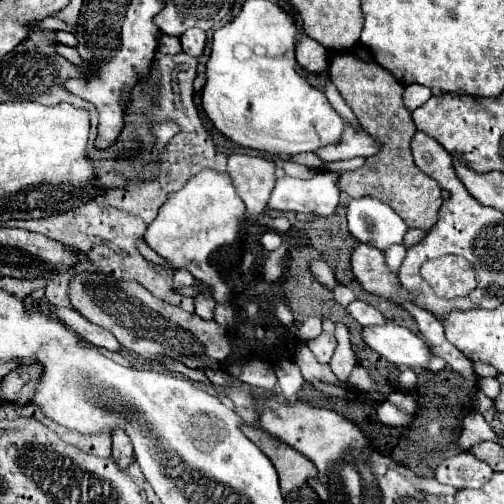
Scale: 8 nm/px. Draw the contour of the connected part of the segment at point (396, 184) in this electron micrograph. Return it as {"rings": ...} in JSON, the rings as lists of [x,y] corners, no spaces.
{"rings":[[[340,55],[332,61],[330,79],[354,111],[362,129],[380,143],[378,153],[368,157],[360,169],[340,175],[340,189],[344,189],[350,197],[370,195],[384,201],[404,219],[410,229],[428,231],[434,227],[442,205],[442,195],[438,183],[414,165],[410,141],[416,133],[416,125],[412,123],[412,113],[402,101],[404,87],[378,63],[364,63],[352,55]]]}

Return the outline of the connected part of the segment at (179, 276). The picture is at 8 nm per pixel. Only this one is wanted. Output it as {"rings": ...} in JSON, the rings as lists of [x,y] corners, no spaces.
{"rings":[[[178,269],[174,273],[174,287],[176,289],[182,289],[182,287],[192,287],[196,285],[196,279],[192,277],[192,273],[188,273],[186,269]]]}

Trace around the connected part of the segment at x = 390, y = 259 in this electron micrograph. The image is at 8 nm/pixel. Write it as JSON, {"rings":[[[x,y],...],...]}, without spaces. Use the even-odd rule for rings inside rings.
{"rings":[[[404,243],[390,245],[390,247],[384,251],[384,255],[386,255],[386,263],[388,263],[390,273],[396,275],[398,269],[400,269],[400,265],[402,265],[402,261],[404,261],[404,257],[406,257],[406,245],[404,245]]]}

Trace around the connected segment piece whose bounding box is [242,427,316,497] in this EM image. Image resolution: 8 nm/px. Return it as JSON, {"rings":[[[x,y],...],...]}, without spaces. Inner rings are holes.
{"rings":[[[242,427],[242,431],[260,451],[264,451],[266,457],[270,457],[272,465],[278,471],[280,489],[282,489],[284,497],[292,489],[300,489],[300,487],[304,487],[304,483],[308,483],[308,479],[316,477],[314,463],[310,459],[306,459],[302,453],[298,453],[296,449],[274,439],[266,431],[252,429],[252,427]]]}

